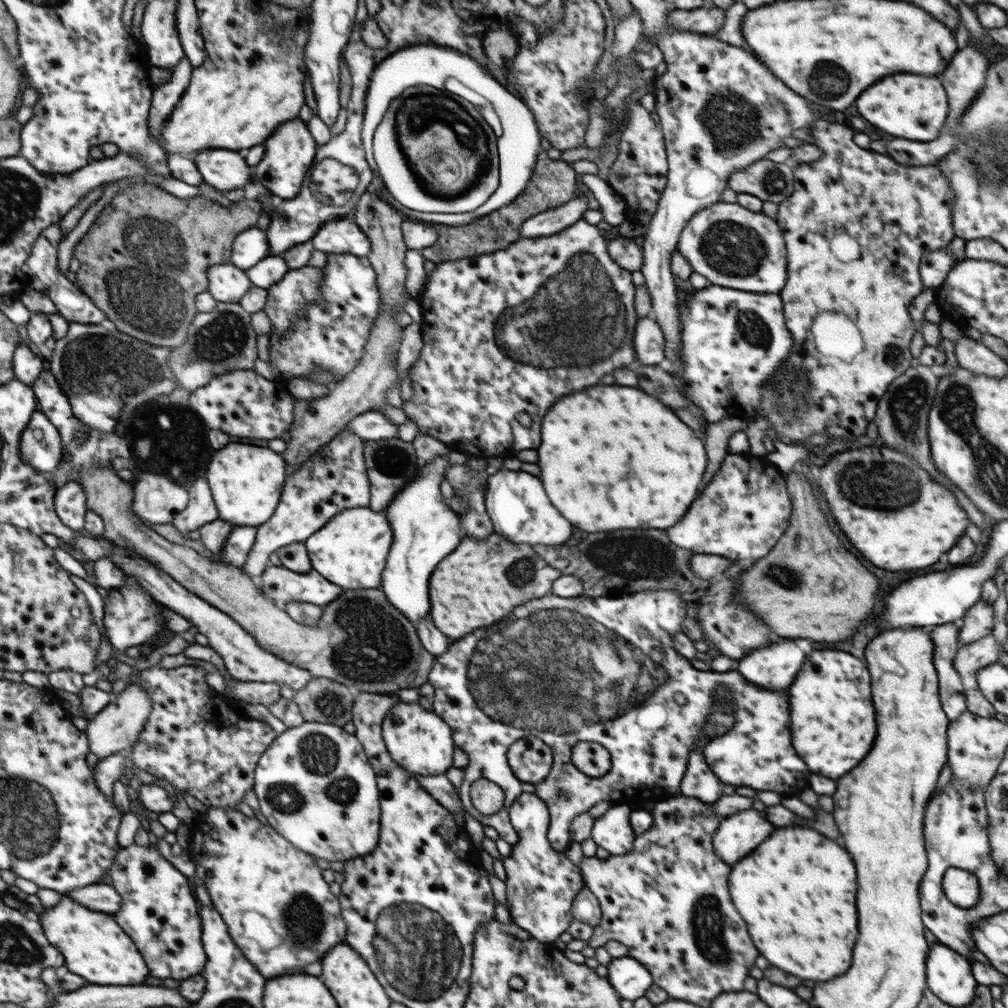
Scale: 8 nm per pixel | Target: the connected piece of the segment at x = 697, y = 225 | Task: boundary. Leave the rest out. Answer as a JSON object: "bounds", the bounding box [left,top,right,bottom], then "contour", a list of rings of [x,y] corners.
{"bounds":[677,201,788,294],"contour":[[[720,201],[698,212],[682,230],[677,249],[694,272],[716,286],[779,294],[788,279],[788,259],[781,228],[762,211],[753,212],[737,203]]]}

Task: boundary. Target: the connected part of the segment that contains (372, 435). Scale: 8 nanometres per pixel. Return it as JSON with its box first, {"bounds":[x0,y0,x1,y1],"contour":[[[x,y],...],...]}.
{"bounds":[344,410,398,441],"contour":[[[374,410],[354,416],[344,429],[354,431],[365,441],[398,437],[398,425],[390,422],[384,414]]]}

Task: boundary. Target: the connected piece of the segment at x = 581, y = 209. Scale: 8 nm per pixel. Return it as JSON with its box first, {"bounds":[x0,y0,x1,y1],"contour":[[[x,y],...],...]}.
{"bounds":[519,194,588,238],"contour":[[[582,194],[568,200],[562,207],[545,210],[526,220],[519,230],[520,238],[541,238],[560,233],[574,222],[583,219],[587,212],[588,197]]]}

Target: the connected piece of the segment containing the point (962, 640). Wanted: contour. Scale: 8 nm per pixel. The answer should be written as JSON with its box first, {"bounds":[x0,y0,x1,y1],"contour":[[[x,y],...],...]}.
{"bounds":[958,601,995,646],"contour":[[[978,601],[972,608],[966,611],[966,614],[960,620],[960,631],[958,631],[958,640],[960,646],[972,644],[992,634],[995,624],[994,609],[992,604]]]}

